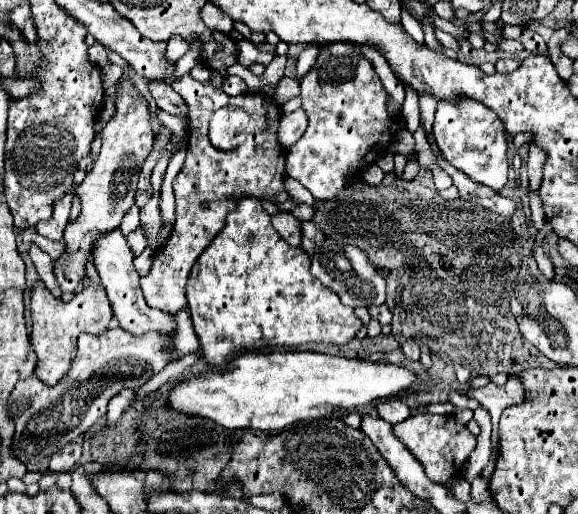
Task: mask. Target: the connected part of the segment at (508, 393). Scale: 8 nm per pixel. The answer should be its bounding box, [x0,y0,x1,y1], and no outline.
[461,374,525,448]

